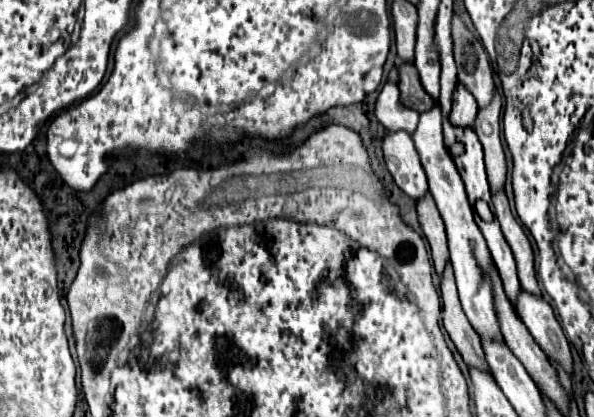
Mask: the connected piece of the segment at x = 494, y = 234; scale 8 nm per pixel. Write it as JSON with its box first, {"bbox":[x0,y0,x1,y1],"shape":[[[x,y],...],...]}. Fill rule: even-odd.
{"bbox":[475,216,521,304],"shape":[[[475,216],[475,220],[477,220],[477,226],[481,228],[481,232],[483,232],[485,240],[487,240],[491,258],[493,258],[497,270],[499,270],[501,280],[503,280],[503,288],[505,288],[509,300],[513,300],[513,304],[515,304],[515,296],[521,290],[519,288],[521,284],[519,284],[519,278],[517,278],[517,268],[515,268],[515,260],[513,260],[511,248],[509,248],[509,244],[503,238],[499,222],[495,218],[491,222],[483,222],[479,216]]]}

